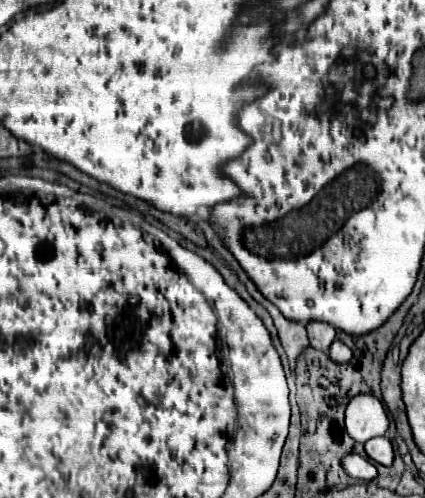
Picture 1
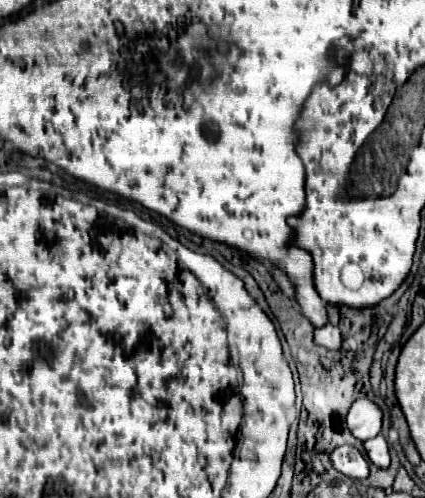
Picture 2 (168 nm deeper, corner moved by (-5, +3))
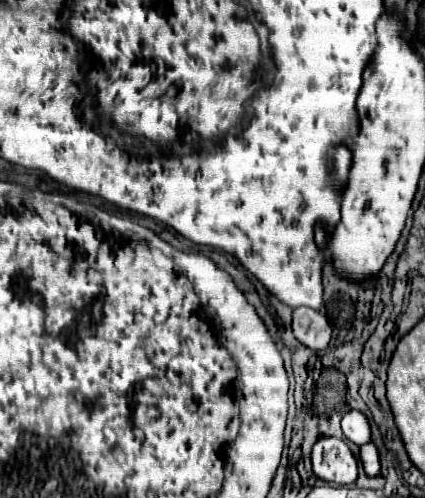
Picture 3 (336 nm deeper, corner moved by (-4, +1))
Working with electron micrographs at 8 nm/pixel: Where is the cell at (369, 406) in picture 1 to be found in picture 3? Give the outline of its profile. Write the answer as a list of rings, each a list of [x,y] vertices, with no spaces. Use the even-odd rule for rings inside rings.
[[[350,410],[350,412],[346,412],[346,414],[342,416],[342,432],[344,432],[344,436],[346,436],[350,442],[354,442],[354,444],[358,444],[358,446],[362,446],[362,444],[366,444],[366,442],[370,440],[368,420],[366,420],[366,416],[364,416],[362,412],[358,412],[358,410]]]

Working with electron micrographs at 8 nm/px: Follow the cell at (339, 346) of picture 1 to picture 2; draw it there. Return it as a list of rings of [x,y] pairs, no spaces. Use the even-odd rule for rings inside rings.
[[[327,324],[325,328],[317,328],[315,330],[315,340],[319,346],[327,348],[327,350],[341,350],[341,344],[343,344],[343,336],[339,332],[337,326],[333,324]]]

